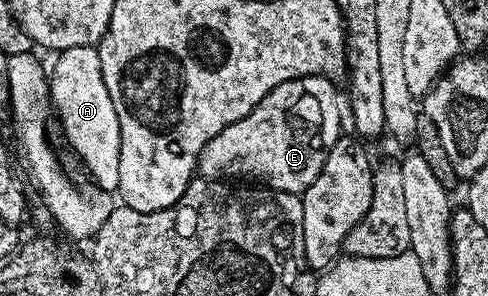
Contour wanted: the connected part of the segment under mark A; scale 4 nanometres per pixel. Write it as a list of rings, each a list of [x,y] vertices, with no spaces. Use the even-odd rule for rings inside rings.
[[[97,46],[70,47],[59,50],[57,59],[50,65],[50,80],[48,91],[50,105],[60,116],[67,139],[72,143],[72,149],[80,156],[82,164],[88,168],[96,185],[106,192],[115,194],[118,190],[118,155],[120,154],[120,128],[118,127],[118,111],[114,111],[114,103],[110,100],[110,91],[106,91],[106,79],[102,79],[102,59]]]

